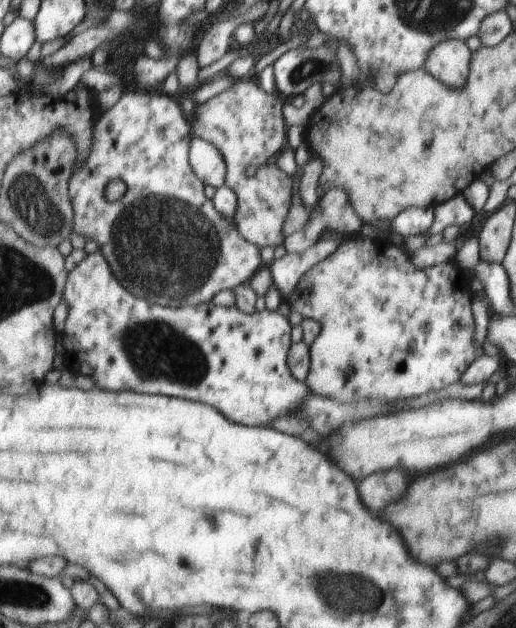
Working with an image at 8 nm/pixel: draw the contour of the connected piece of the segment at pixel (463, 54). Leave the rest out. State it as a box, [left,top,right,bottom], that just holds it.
[424,39,472,87]

